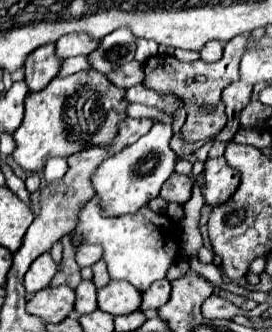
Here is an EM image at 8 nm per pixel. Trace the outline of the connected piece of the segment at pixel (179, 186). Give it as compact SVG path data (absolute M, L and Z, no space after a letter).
M173 173L173 175L163 183L161 197L163 197L167 203L183 205L183 203L187 203L187 201L191 199L193 183L195 183L195 179L193 179L191 175L177 175L177 173Z

